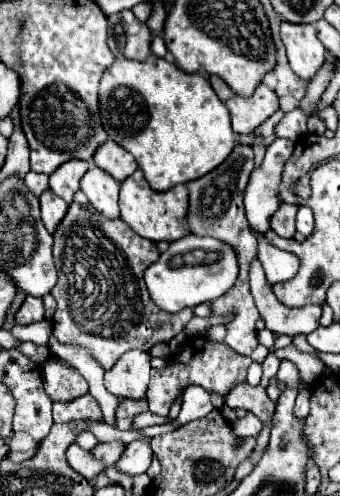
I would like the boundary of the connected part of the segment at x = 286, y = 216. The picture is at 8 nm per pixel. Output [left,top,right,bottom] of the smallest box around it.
[271,204,295,238]

